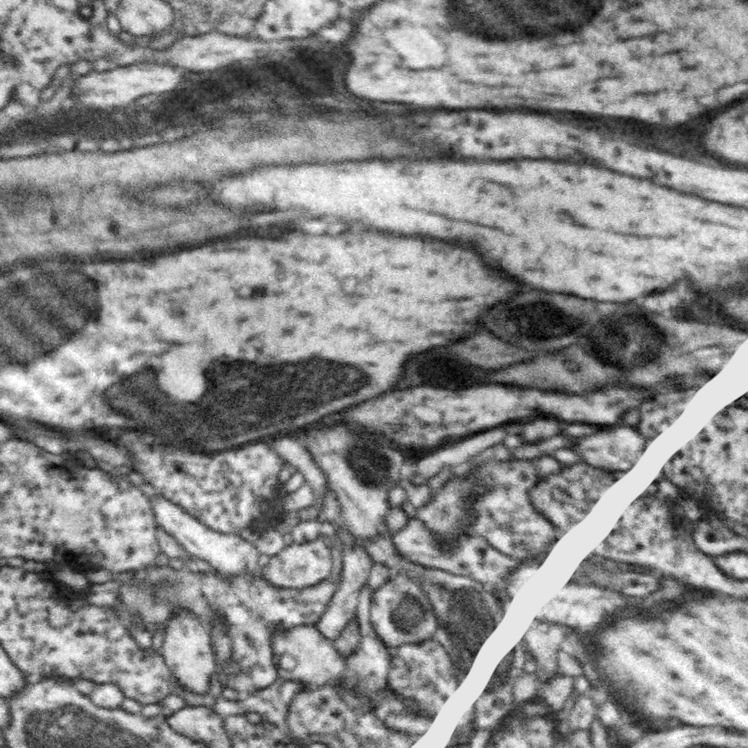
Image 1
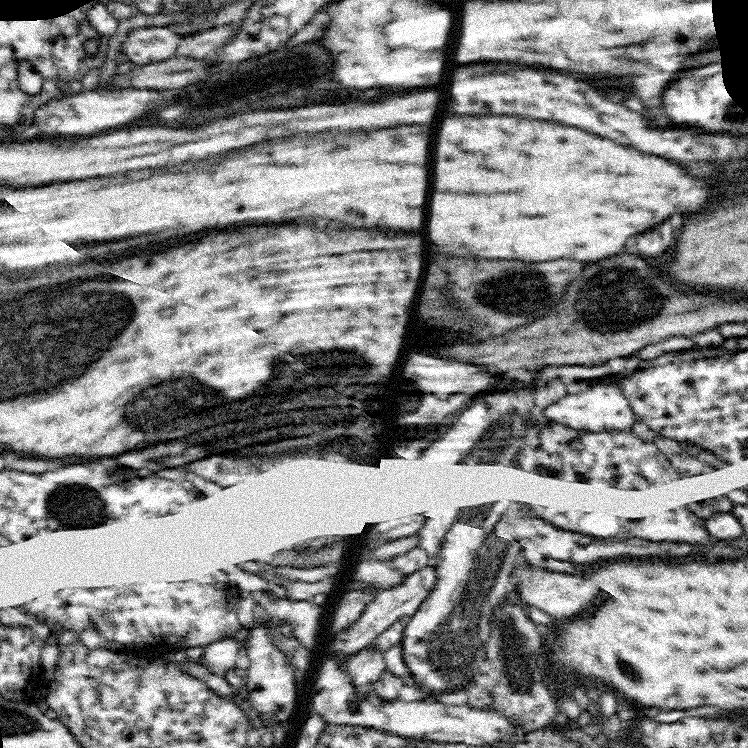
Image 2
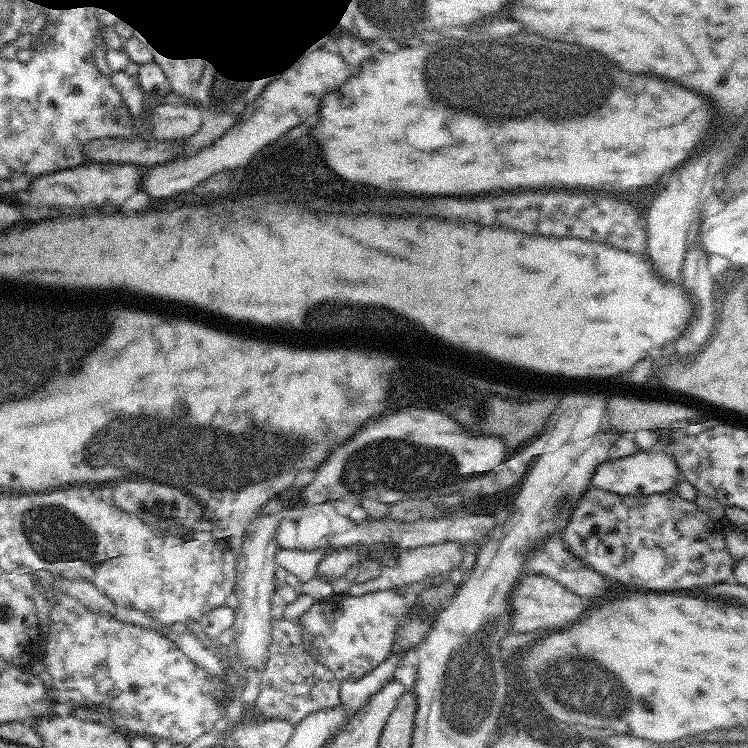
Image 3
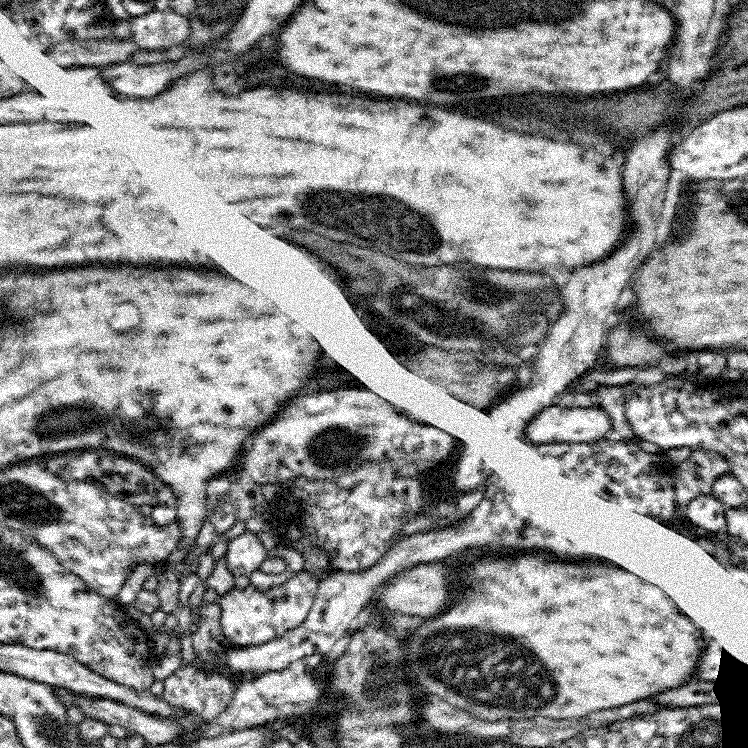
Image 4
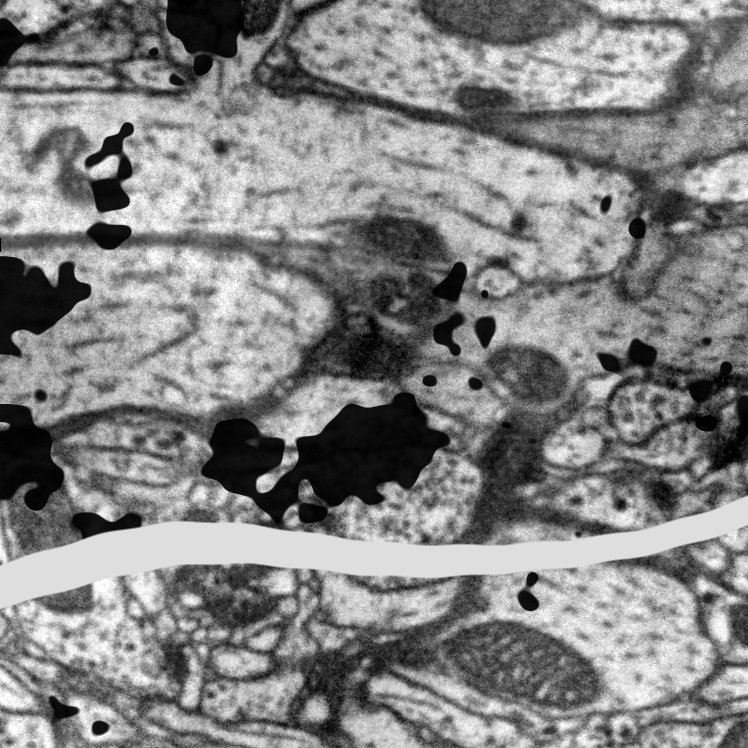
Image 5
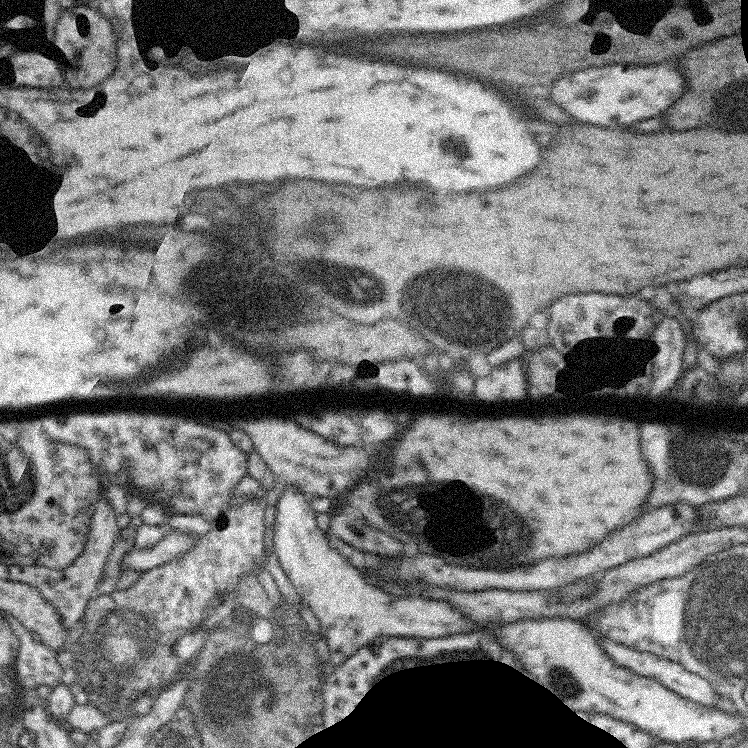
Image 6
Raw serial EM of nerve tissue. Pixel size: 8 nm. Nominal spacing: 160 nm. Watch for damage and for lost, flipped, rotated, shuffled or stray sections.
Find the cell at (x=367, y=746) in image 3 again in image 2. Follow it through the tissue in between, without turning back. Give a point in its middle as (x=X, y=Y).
(x=366, y=666)

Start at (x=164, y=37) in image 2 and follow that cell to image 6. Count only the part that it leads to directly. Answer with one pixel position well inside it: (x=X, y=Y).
(x=85, y=42)

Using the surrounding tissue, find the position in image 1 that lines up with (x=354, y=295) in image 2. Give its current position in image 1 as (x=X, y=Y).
(x=330, y=313)

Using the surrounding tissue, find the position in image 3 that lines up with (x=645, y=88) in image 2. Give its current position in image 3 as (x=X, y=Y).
(x=699, y=213)

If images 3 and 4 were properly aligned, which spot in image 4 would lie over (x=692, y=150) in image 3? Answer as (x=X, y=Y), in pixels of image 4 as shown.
(x=686, y=67)

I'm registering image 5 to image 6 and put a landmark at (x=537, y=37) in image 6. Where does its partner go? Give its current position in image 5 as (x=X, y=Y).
(x=618, y=115)

